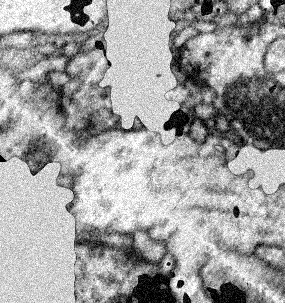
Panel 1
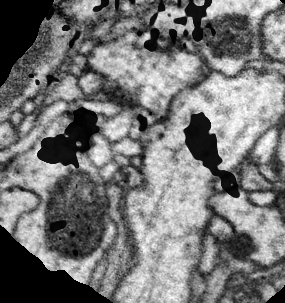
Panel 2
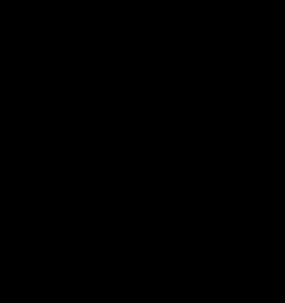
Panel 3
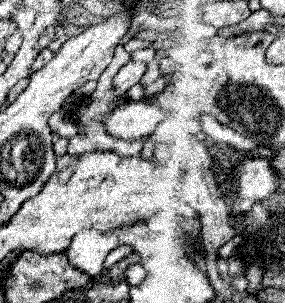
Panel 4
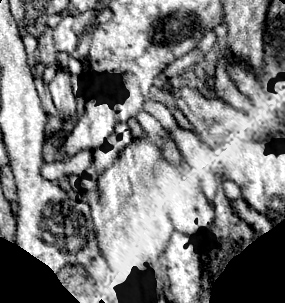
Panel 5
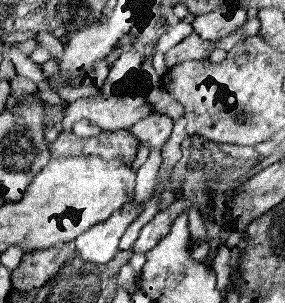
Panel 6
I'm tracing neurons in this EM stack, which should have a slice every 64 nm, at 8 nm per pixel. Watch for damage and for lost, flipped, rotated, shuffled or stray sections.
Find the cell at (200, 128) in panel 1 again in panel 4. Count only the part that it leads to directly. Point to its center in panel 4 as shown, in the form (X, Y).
(201, 189)

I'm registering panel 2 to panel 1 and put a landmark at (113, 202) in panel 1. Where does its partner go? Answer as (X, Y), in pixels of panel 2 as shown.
(234, 120)

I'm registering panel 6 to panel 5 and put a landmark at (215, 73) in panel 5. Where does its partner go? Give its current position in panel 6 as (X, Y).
(235, 177)

